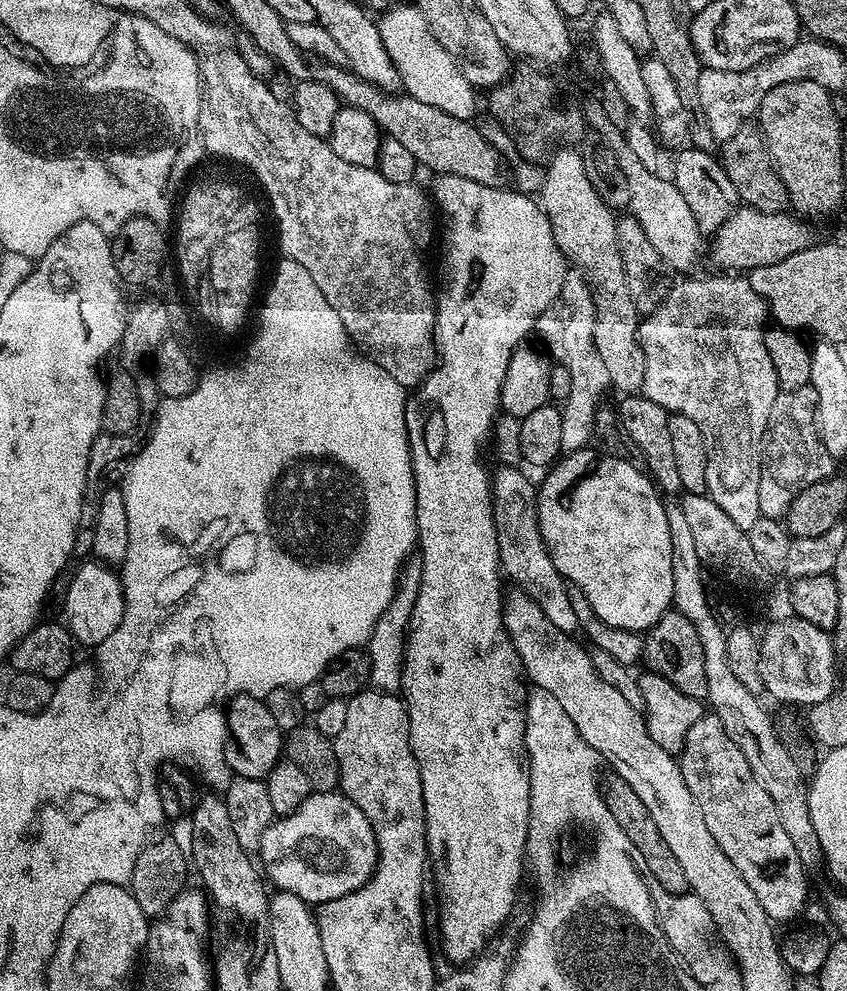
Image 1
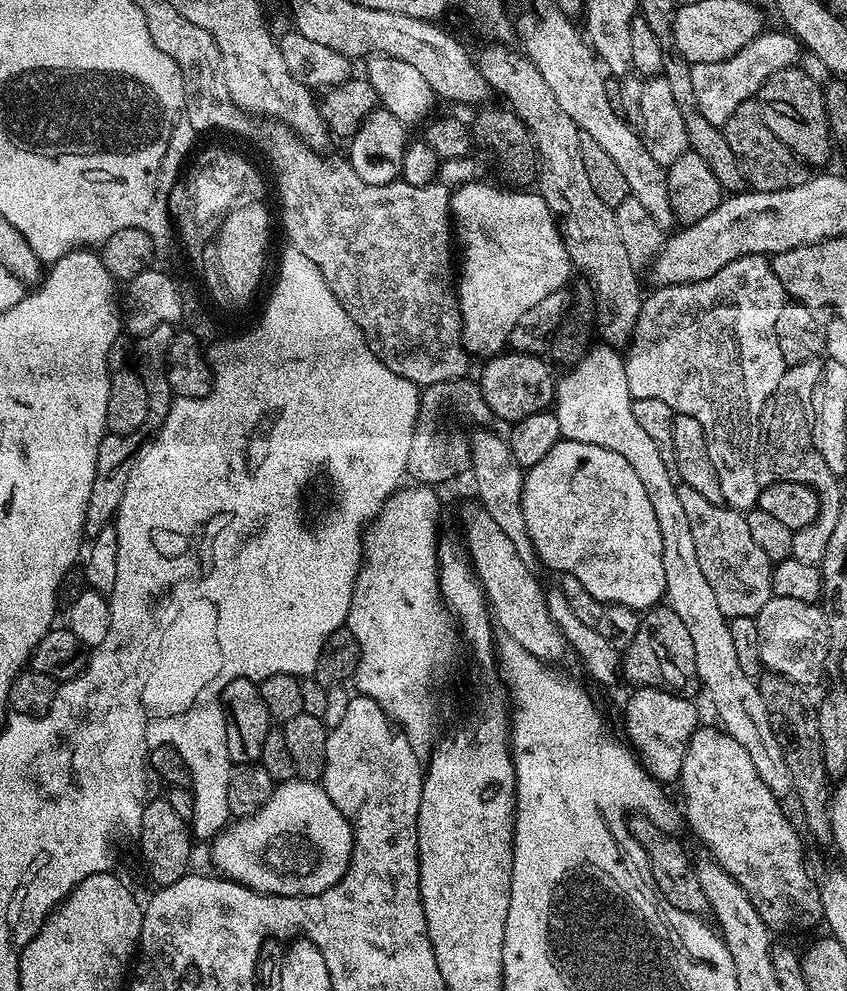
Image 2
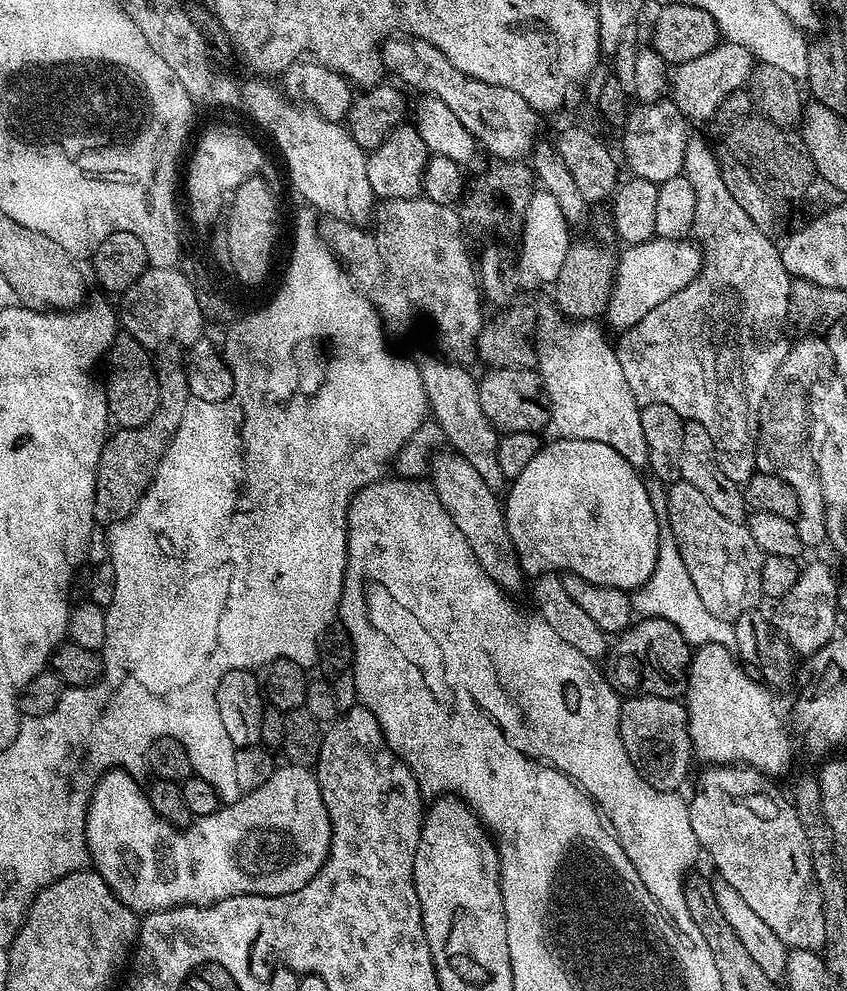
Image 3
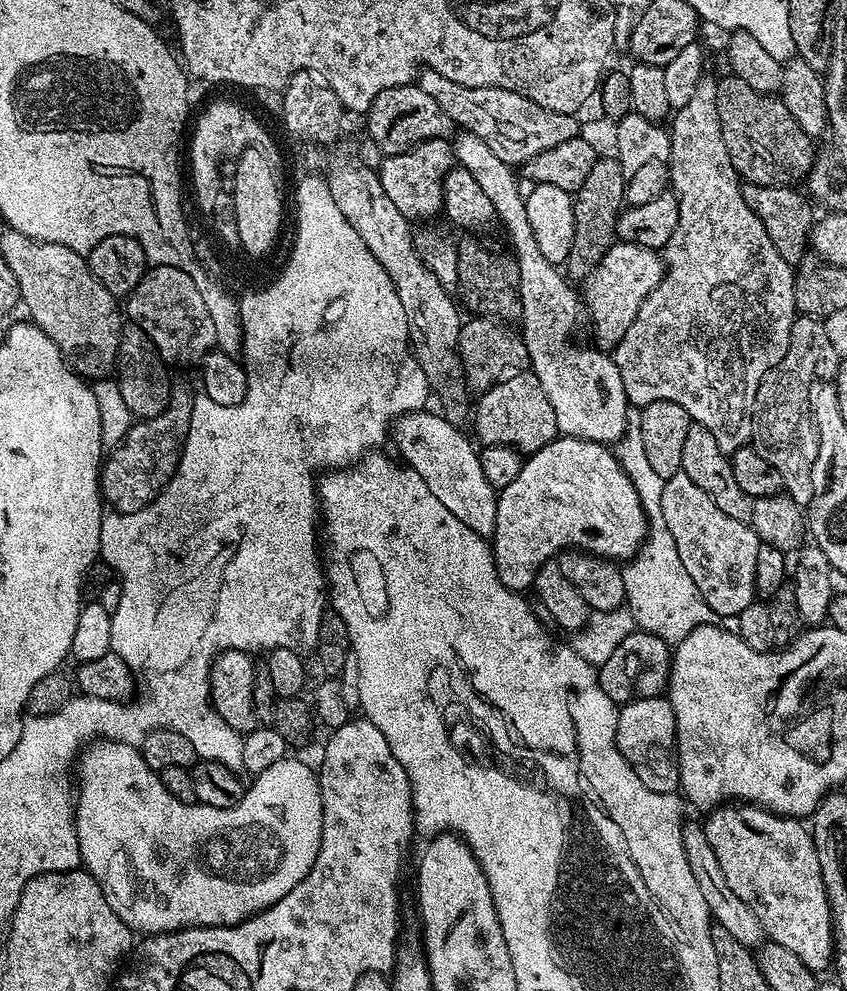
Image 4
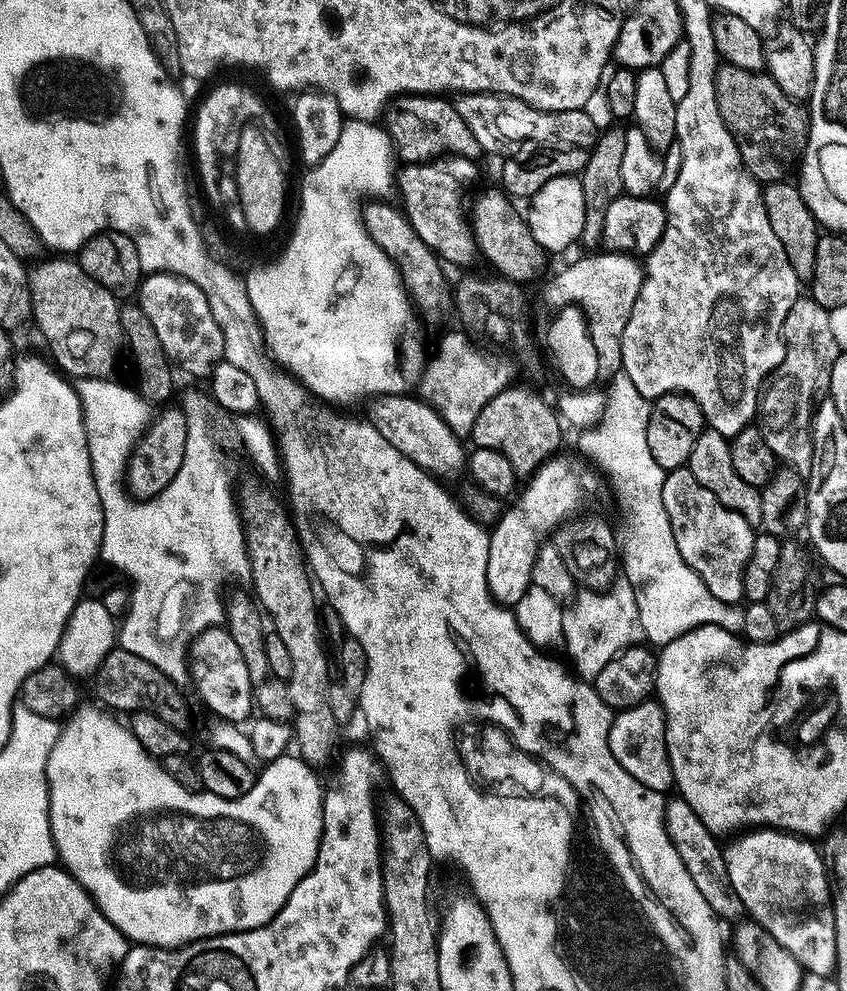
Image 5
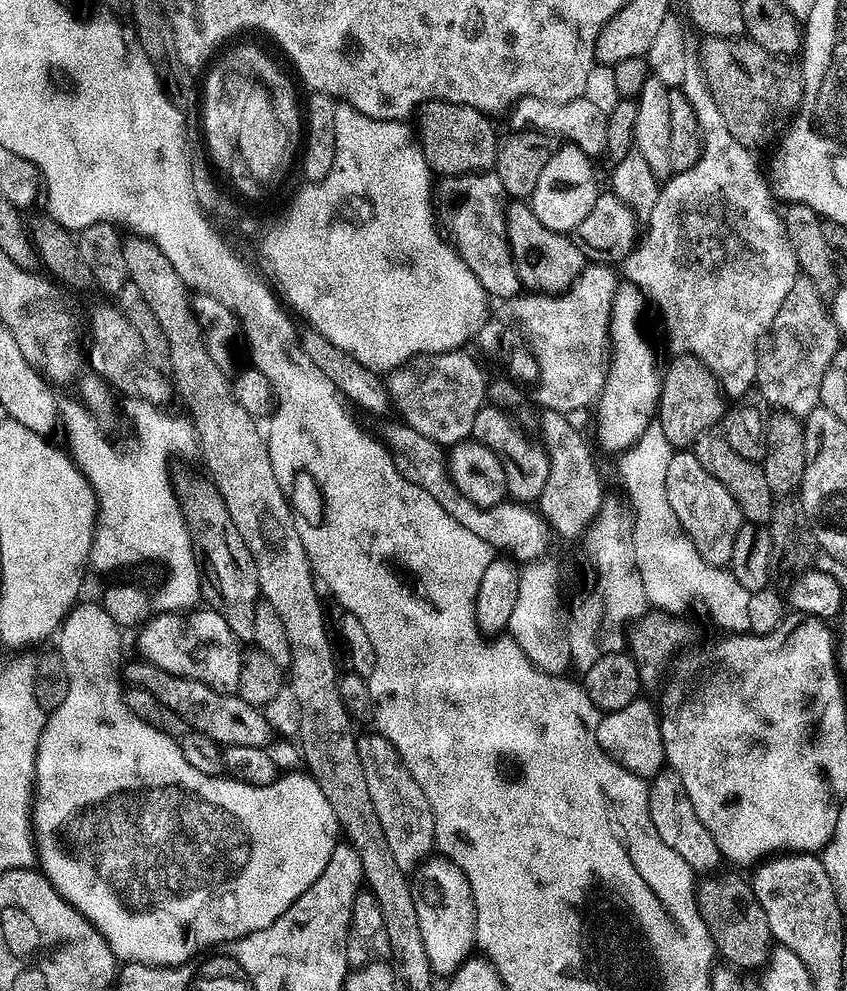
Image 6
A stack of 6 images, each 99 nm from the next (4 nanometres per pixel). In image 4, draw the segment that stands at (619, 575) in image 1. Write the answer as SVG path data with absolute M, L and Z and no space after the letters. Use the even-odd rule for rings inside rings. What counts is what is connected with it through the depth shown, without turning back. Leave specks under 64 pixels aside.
M561 435L555 440L551 440L542 450L531 453L523 461L518 478L510 482L510 486L499 489L496 497L496 530L490 540L492 550L492 561L496 564L496 574L501 583L512 592L523 593L532 588L532 583L536 577L536 572L543 564L549 563L553 558L559 557L560 553L569 547L571 540L576 540L575 547L581 552L587 552L590 556L603 556L606 560L613 562L627 562L636 555L636 551L643 544L645 536L648 534L648 519L644 517L642 502L630 482L630 478L622 470L619 460L605 445L596 444L592 440L579 440L576 436Z

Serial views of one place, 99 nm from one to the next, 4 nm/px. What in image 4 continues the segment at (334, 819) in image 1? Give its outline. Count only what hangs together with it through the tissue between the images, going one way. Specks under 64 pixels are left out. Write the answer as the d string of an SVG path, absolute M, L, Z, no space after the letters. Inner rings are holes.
M106 740L83 749L78 760L78 795L74 800L80 862L83 871L90 873L102 888L114 914L128 928L144 932L140 934L200 928L200 912L244 912L248 917L254 916L278 903L306 878L314 858L318 858L322 838L322 794L317 773L300 760L285 758L274 762L251 783L234 806L215 808L172 796L159 775L146 766L139 747ZM250 820L270 824L280 834L284 848L192 848L218 828Z

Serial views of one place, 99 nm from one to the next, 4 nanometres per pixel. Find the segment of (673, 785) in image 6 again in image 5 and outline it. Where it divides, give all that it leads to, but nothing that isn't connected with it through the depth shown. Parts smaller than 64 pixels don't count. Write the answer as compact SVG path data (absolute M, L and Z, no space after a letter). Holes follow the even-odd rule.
M674 796L665 803L664 826L674 848L678 850L678 858L682 858L690 878L694 878L694 886L698 886L699 892L706 897L706 902L710 902L717 917L725 921L735 921L744 912L744 907L738 894L734 894L734 886L730 886L730 874L726 874L724 848L719 839L702 825L701 819L694 814L690 804L679 796Z

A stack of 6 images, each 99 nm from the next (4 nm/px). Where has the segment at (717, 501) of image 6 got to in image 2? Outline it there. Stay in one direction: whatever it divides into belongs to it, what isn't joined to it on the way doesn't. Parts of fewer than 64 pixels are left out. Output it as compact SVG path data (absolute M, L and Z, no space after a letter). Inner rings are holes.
M685 484L678 487L678 499L694 533L694 546L698 546L698 566L702 566L706 582L710 582L710 590L714 590L714 598L718 598L718 610L729 618L756 617L762 606L773 598L774 561L754 542L745 513L724 504L706 502L698 490L690 490Z

